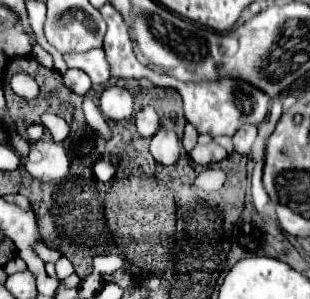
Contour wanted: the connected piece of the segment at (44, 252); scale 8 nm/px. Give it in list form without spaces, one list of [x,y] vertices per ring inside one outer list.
[[[39,241],[39,247],[35,247],[35,253],[45,261],[45,263],[49,263],[49,261],[57,261],[59,257],[61,257],[61,253],[59,251],[53,251],[53,249],[49,249],[49,247],[45,247],[45,243],[43,241]]]

